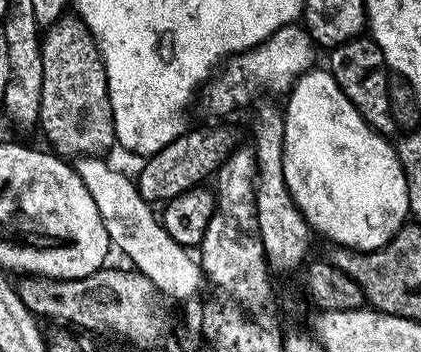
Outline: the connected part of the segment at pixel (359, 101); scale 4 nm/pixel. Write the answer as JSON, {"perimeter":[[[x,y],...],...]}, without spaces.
{"perimeter":[[[370,37],[350,39],[344,43],[338,43],[330,48],[331,64],[329,70],[331,76],[337,81],[341,93],[349,97],[349,101],[361,113],[361,117],[379,135],[388,137],[396,134],[397,128],[393,121],[393,113],[389,109],[389,68],[381,49],[375,40]]]}

